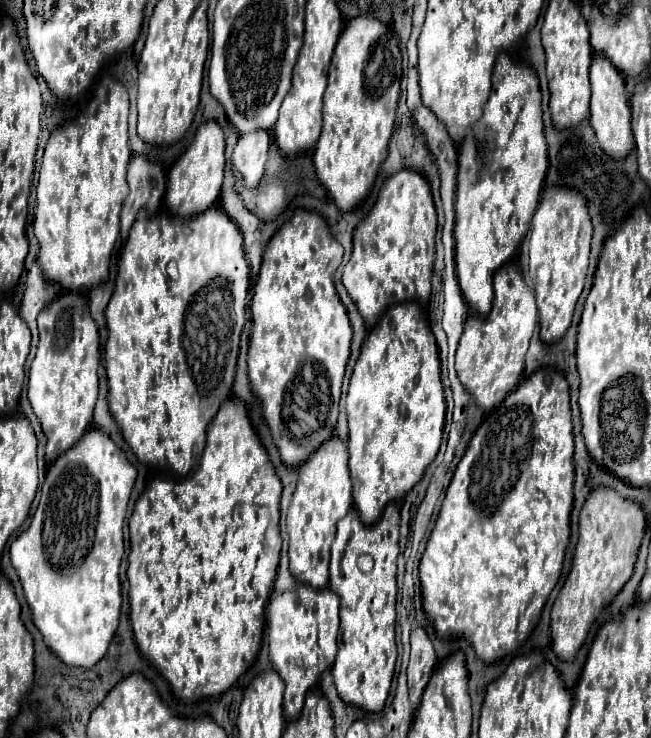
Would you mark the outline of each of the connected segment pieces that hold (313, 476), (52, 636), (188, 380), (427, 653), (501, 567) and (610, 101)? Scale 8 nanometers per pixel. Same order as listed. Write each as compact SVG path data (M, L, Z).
M331 437L299 467L297 489L287 513L289 569L299 583L311 585L313 589L329 585L329 549L335 539L335 525L353 507L347 459L347 445Z
M89 429L85 435L83 435L83 441L79 441L79 445L71 447L67 453L63 453L63 457L59 457L47 471L47 477L45 477L45 483L41 487L41 499L39 499L39 505L37 505L37 511L29 523L29 527L11 543L11 563L21 579L21 585L23 585L23 591L25 591L25 599L31 607L31 617L33 617L33 623L35 627L41 631L43 639L45 639L45 645L65 663L69 665L77 665L77 667L93 667L105 653L107 653L107 647L117 631L117 625L119 625L119 613L121 613L121 587L119 587L119 565L121 565L121 557L123 557L123 521L125 521L125 515L127 515L127 505L129 505L129 497L131 497L131 491L133 491L133 485L135 485L135 477L137 477L137 469L127 461L127 457L123 455L123 451L111 441L111 437L101 431L101 429Z
M211 207L205 213L191 217L191 219L177 219L169 217L167 213L157 213L155 217L147 217L145 213L139 213L127 245L119 259L119 273L117 273L117 285L115 293L107 307L107 345L105 345L105 369L109 379L109 409L115 417L117 425L121 427L121 433L133 453L139 461L149 465L169 465L177 475L187 475L197 463L205 447L205 429L207 423L215 417L221 403L229 397L231 385L235 379L235 365L239 355L239 333L245 323L245 301L247 301L247 289L249 289L249 265L243 253L243 237L235 225L221 209Z
M417 629L411 635L411 659L409 659L409 669L407 669L409 697L411 697L413 711L417 711L417 707L419 707L421 695L429 683L435 663L437 663L437 657L435 657L431 639L427 637L427 633L423 629Z
M543 367L529 375L499 407L487 413L447 489L439 519L419 565L423 609L439 637L465 637L485 665L503 659L525 643L537 627L543 605L563 569L563 557L569 545L573 481L569 385L563 373Z
M595 55L591 63L591 89L591 127L595 129L599 147L609 157L627 157L627 153L635 149L635 143L631 131L631 107L625 93L625 79L615 69L615 65L601 55Z

